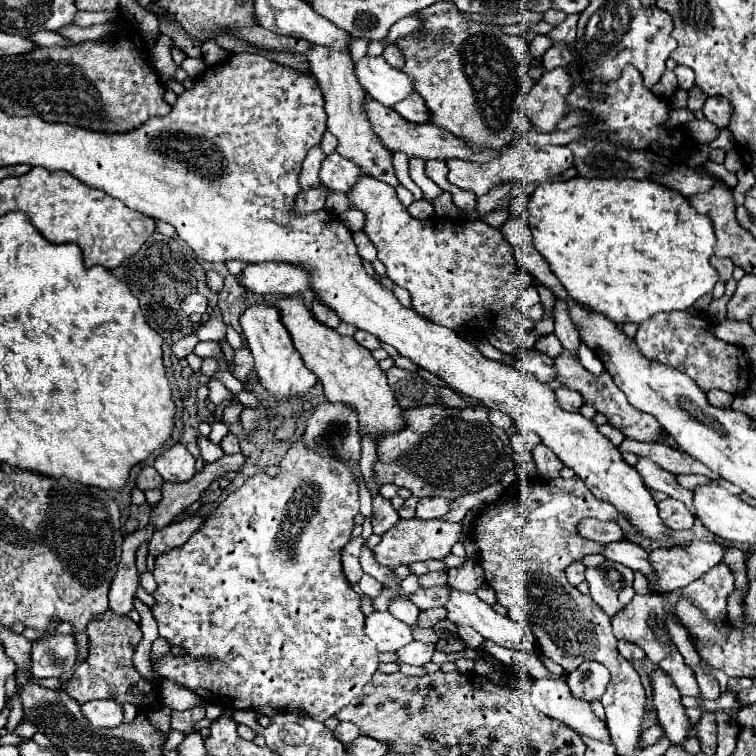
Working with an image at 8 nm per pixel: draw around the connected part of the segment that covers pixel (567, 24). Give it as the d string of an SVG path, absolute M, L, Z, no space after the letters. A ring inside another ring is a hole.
M578 14L574 16L568 16L560 26L556 26L552 32L550 32L550 38L552 42L568 42L572 44L574 38L576 38L576 24L578 24Z

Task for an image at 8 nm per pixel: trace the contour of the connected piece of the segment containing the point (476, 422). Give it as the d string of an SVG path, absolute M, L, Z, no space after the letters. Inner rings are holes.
M418 406L404 410L402 418L402 430L390 432L378 440L378 460L374 464L374 482L378 486L392 482L408 488L418 498L442 496L452 500L500 482L502 474L514 468L514 450L508 434L490 424L484 406Z

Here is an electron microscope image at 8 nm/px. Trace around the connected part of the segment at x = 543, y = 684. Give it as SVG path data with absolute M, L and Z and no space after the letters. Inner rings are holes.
M548 678L536 680L532 684L532 704L546 716L570 724L570 728L574 728L578 734L602 740L606 744L612 742L606 722L594 714L590 704L578 700L570 692L568 684L560 680L548 680Z

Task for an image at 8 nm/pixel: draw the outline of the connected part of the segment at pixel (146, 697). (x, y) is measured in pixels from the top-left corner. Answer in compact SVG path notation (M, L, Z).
M104 612L98 616L98 620L92 620L88 624L88 656L82 664L78 664L74 676L64 682L64 692L72 696L74 700L114 700L116 704L134 704L140 712L148 712L162 704L160 694L156 692L156 686L142 678L140 672L132 664L132 656L136 652L136 646L142 640L142 630L136 622L132 622L128 616L118 616L114 612Z

